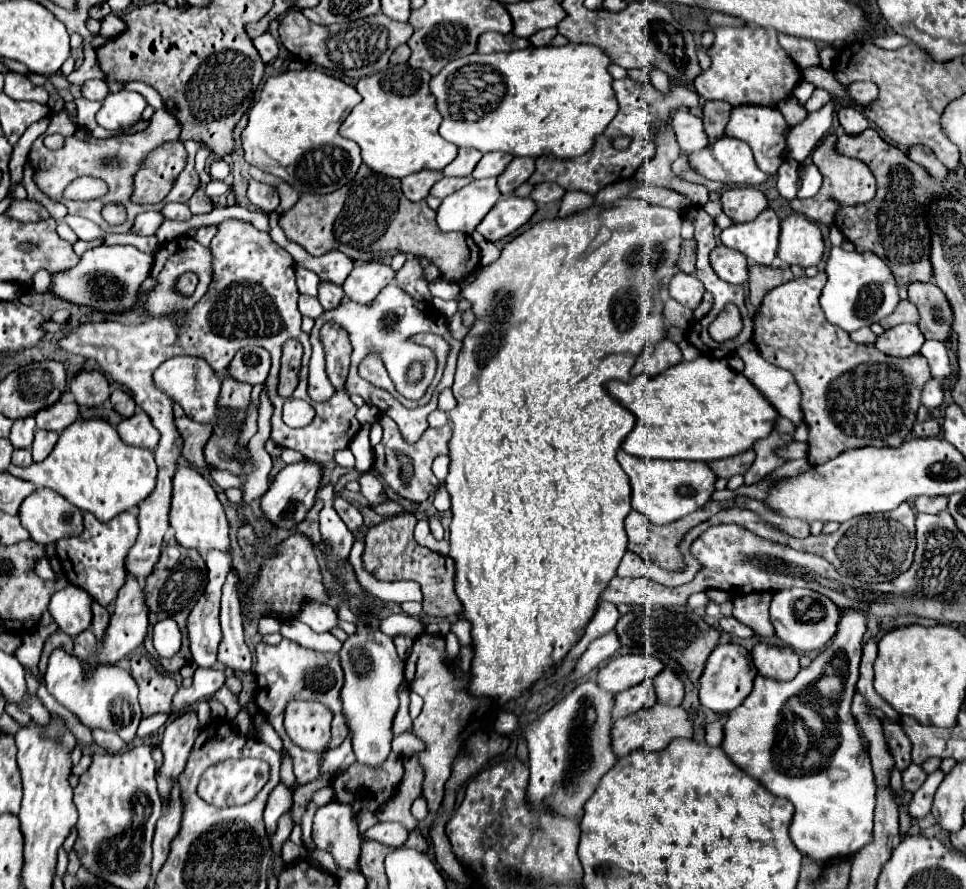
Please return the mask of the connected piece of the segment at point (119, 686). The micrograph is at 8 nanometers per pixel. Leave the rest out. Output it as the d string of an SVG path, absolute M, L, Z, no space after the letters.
M57 650L49 658L49 666L45 672L45 684L47 692L63 704L67 710L71 710L81 724L87 728L101 728L119 734L119 738L125 744L131 744L137 732L137 726L141 722L141 708L137 700L137 684L131 680L127 670L121 670L117 666L109 668L95 668L89 676L89 680L83 680L83 662L75 656Z

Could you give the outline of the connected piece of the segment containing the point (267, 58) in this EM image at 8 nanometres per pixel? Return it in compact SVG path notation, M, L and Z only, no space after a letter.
M265 32L265 34L257 36L257 38L253 40L253 44L255 44L255 48L257 48L257 52L259 52L259 56L263 58L263 62L265 62L265 64L267 64L267 62L271 62L273 58L277 58L279 46L277 46L275 38L273 38L269 32Z

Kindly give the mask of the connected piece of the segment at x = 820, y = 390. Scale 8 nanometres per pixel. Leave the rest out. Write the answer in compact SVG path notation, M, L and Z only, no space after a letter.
M819 272L815 278L797 278L783 286L777 286L769 296L765 296L759 314L753 324L753 342L759 346L761 356L783 368L793 372L795 382L801 390L801 412L803 422L809 428L809 452L807 462L811 466L825 464L833 460L845 450L863 448L863 446L891 446L897 448L909 434L915 422L915 414L921 404L921 388L931 378L929 364L925 356L909 356L909 358L893 358L881 356L873 344L855 344L849 340L847 332L829 324L819 306L821 290L827 282L827 274Z

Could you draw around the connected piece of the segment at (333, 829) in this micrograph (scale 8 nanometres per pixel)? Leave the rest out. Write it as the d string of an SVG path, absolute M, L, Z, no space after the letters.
M333 800L315 812L313 842L319 850L333 854L339 868L359 870L357 862L363 840L349 804L339 804Z

